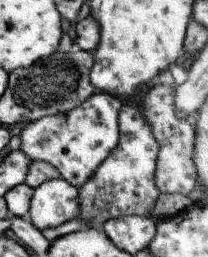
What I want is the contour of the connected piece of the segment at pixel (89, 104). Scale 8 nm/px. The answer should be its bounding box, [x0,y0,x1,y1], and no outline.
[16,92,120,188]

